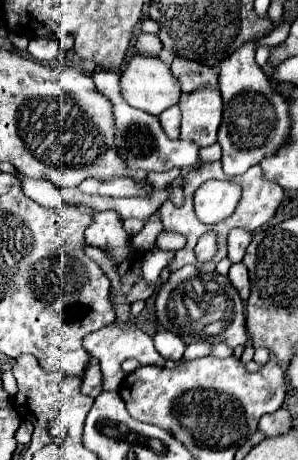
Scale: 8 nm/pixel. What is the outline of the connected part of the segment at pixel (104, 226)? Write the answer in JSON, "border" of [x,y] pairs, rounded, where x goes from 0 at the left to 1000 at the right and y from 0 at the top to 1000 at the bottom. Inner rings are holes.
{"border":[[[326,457],[312,465],[305,491],[285,500],[285,526],[332,539],[372,539],[393,570],[426,561],[440,535],[440,517],[413,500],[413,483],[386,457]]]}

